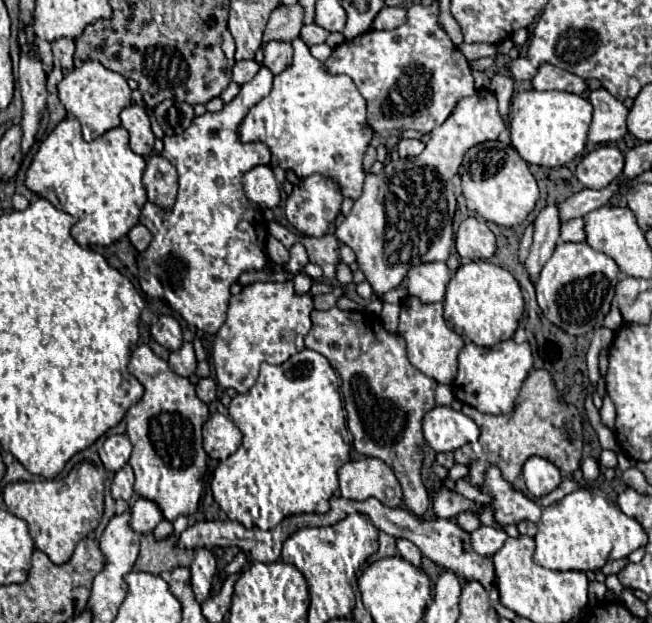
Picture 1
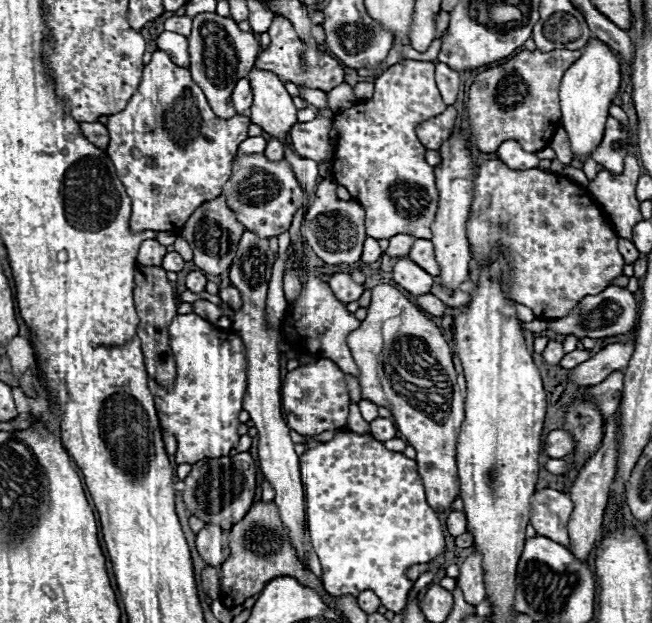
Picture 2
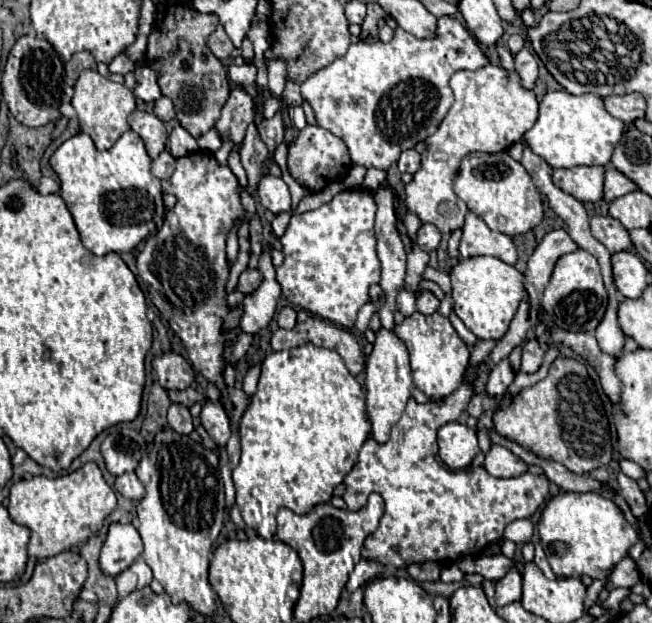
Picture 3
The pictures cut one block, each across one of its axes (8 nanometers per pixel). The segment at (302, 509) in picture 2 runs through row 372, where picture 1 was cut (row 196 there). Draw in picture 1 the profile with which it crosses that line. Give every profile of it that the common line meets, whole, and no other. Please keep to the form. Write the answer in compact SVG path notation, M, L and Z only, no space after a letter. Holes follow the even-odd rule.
M256 166L244 176L244 192L248 200L260 208L274 208L280 202L280 184L270 166Z

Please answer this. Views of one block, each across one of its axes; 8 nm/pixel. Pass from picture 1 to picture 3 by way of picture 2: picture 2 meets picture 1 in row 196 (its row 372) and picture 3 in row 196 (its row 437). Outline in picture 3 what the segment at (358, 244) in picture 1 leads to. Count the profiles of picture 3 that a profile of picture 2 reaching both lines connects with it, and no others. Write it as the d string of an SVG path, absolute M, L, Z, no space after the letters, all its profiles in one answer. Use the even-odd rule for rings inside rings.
M488 64L480 70L460 70L450 78L454 90L454 104L444 116L440 128L426 138L426 150L422 152L422 166L414 174L412 182L404 184L404 206L416 214L422 224L434 224L440 232L452 232L462 228L468 212L466 204L456 204L454 178L458 174L460 160L470 152L496 154L510 144L520 142L522 134L530 130L538 118L538 102L532 90L524 88L516 70L508 72L500 66Z

